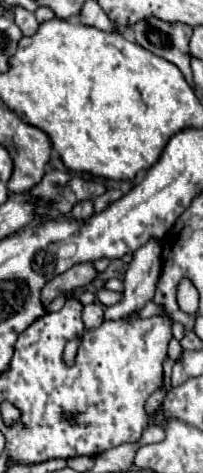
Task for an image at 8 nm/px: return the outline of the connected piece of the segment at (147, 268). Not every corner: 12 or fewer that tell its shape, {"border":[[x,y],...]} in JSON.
{"border":[[150,239],[134,251],[124,275],[124,299],[106,319],[130,319],[152,301],[160,245]]}

